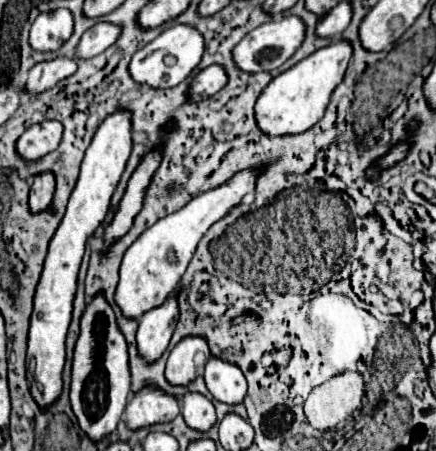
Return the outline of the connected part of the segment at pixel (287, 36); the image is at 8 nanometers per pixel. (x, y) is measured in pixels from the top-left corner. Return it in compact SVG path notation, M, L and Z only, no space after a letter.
M284 16L280 20L270 20L262 26L258 26L256 30L248 32L244 36L244 40L234 48L232 56L238 64L238 68L242 68L244 72L270 72L276 70L278 66L282 66L304 42L306 38L306 24L302 22L302 18L298 16Z

